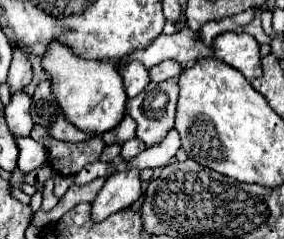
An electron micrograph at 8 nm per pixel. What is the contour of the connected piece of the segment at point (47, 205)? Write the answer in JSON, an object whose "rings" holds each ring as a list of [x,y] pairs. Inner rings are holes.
{"rings":[[[49,179],[45,183],[45,189],[43,189],[43,205],[41,205],[41,209],[51,211],[57,203],[59,203],[59,199],[53,195],[53,179]]]}

